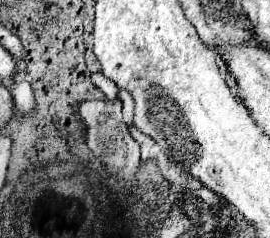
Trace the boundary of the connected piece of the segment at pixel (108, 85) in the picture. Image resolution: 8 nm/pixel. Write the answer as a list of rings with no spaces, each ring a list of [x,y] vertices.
[[[101,72],[93,74],[91,80],[93,80],[93,84],[95,84],[95,86],[97,86],[97,88],[107,96],[107,98],[117,98],[117,84],[115,84],[113,80],[105,78]]]

